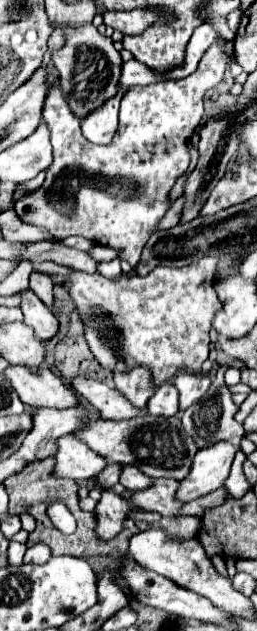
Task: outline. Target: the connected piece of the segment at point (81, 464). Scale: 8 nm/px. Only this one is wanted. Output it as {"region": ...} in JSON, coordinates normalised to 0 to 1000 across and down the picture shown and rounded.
{"region":[[[276,688],[222,697],[214,729],[222,729],[214,739],[222,758],[276,758],[323,767],[346,767],[416,739],[416,729],[401,723],[362,719],[362,713],[331,707],[331,700],[284,694]]]}

